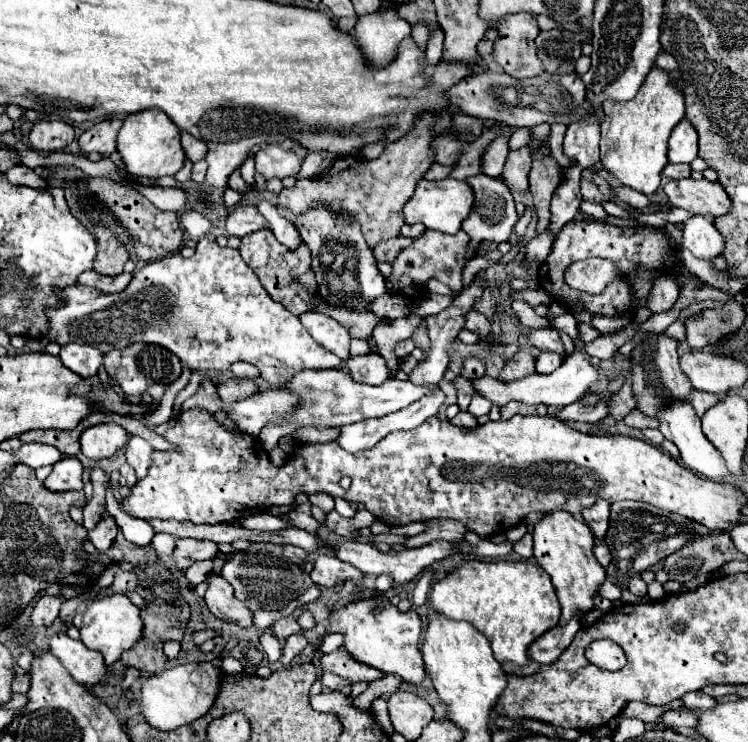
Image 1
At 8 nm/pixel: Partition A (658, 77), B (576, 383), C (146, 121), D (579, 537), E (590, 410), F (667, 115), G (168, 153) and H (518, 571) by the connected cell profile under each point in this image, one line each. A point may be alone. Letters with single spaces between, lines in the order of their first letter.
A F
B
C G
D
E
H

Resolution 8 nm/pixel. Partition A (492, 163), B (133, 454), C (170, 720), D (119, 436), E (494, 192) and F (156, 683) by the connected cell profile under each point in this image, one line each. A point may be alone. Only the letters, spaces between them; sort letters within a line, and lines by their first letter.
A
B
C F
D
E

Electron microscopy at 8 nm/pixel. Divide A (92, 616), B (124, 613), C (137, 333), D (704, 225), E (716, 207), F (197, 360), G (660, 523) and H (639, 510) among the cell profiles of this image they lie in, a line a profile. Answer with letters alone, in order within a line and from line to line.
A B
C F
D
E
G H

